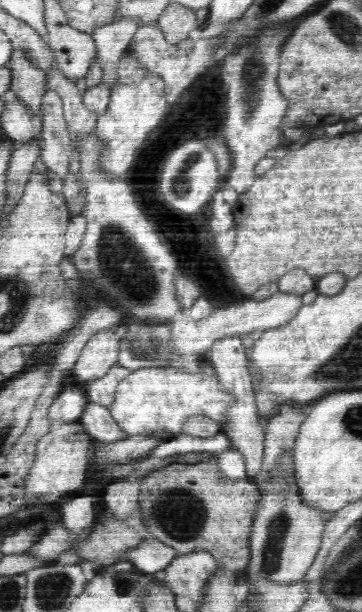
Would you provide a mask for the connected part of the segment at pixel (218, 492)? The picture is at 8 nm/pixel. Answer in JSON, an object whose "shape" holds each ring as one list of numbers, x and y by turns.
{"shape":[[179,454,159,459,149,458,137,464,137,471,133,471,125,479,129,482,139,482,138,501,141,510,145,512,147,530,179,555,187,553,207,552,219,565,231,572,247,569,251,563,250,535,252,532,253,515,257,511,257,501,261,497,258,485,254,481,231,481,225,477,219,464,209,459,188,464,181,461]]}

